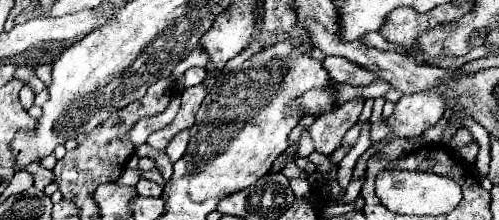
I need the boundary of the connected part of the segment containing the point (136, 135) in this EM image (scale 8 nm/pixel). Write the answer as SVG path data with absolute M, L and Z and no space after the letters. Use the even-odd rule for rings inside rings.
M175 95L175 97L171 99L171 103L169 103L167 111L163 111L163 113L159 113L159 115L153 115L153 117L145 117L145 119L137 121L137 123L133 125L133 129L129 131L129 135L127 135L127 137L129 137L129 141L131 141L135 147L143 145L151 133L155 133L155 131L163 129L169 121L173 121L173 117L175 117L175 115L177 115L177 111L179 111L179 105L181 105L179 95Z

